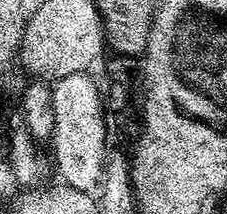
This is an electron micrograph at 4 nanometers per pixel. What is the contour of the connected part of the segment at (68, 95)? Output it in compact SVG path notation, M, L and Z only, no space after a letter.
M77 72L76 74L68 74L68 78L60 78L59 80L53 81L52 87L54 90L52 102L54 103L54 109L56 110L56 124L54 126L54 138L52 141L52 147L54 147L54 160L52 156L53 167L54 164L58 167L58 172L62 175L59 176L61 183L72 186L81 192L93 193L102 183L102 172L106 168L106 161L108 159L108 151L106 152L106 120L108 121L108 116L104 111L104 101L99 85L96 83L96 80L93 80L93 78L90 77L90 74L87 74L86 72Z

